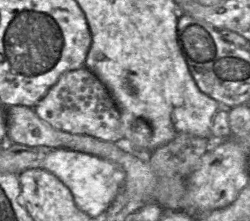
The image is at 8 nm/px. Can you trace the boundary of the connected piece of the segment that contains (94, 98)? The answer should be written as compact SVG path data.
M86 66L64 73L33 109L43 122L58 131L90 136L113 144L123 141L117 104L103 83Z

